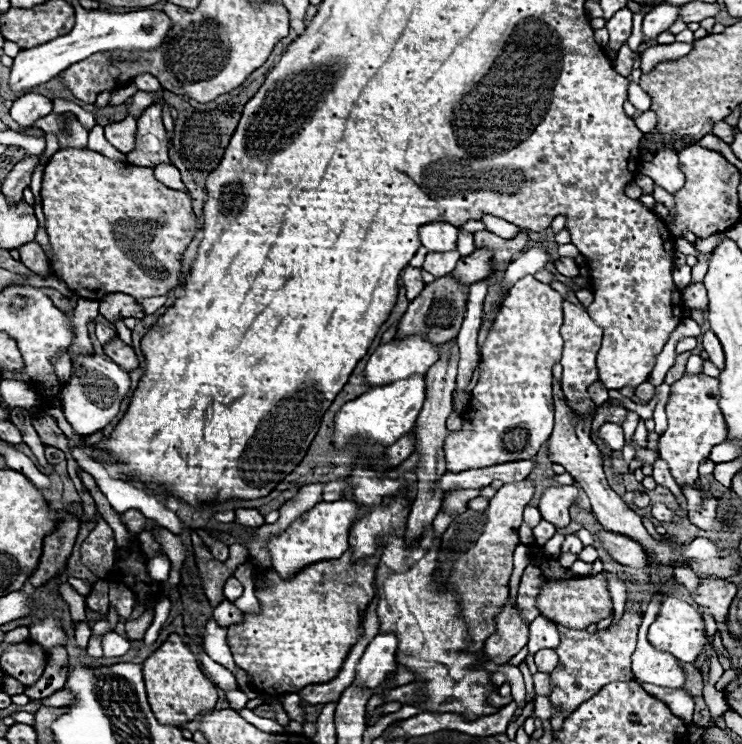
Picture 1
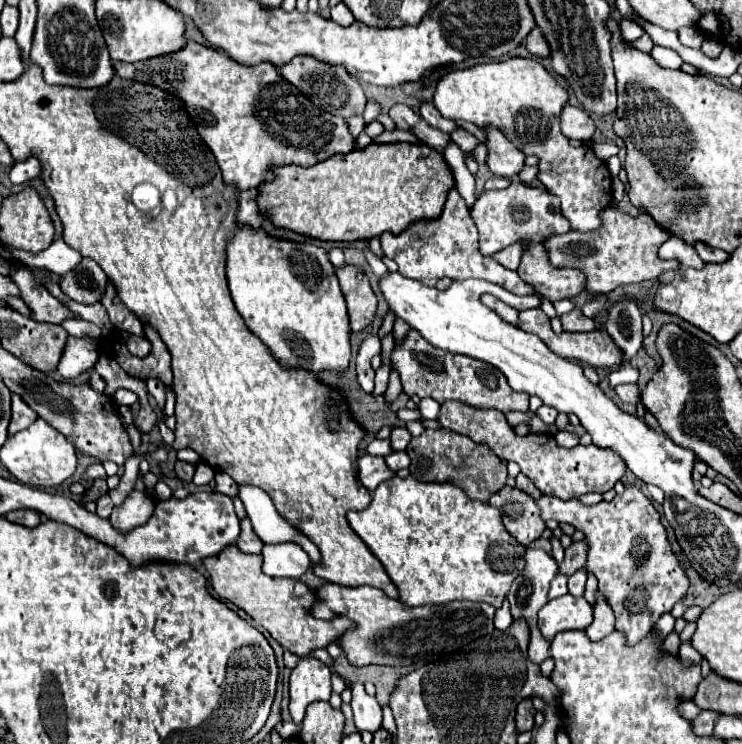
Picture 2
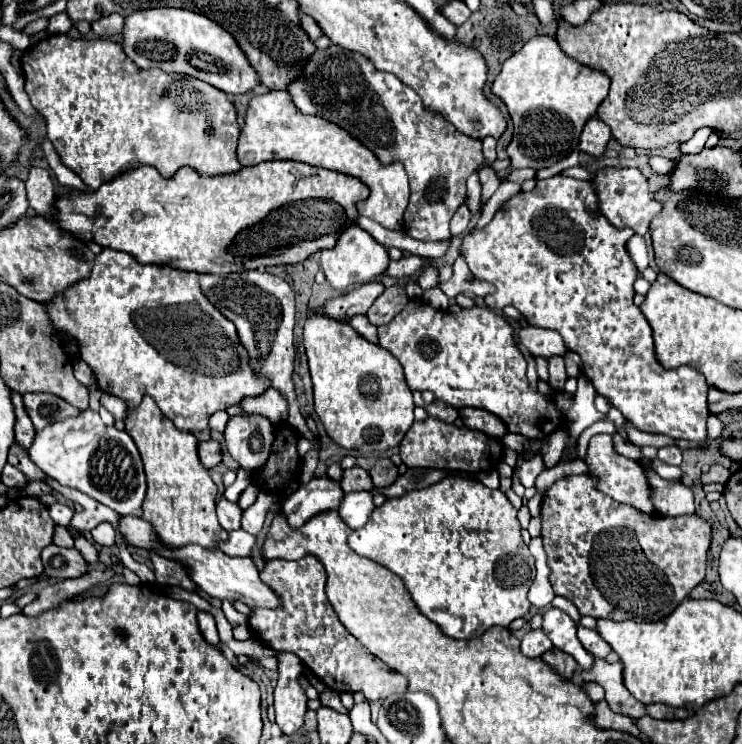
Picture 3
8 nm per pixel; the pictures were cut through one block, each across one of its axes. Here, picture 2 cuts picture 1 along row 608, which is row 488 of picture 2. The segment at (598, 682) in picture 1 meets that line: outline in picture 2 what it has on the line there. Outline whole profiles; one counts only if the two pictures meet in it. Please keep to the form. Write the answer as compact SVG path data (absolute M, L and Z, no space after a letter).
M626 488L622 496L614 496L610 502L600 502L594 506L584 506L580 500L556 500L556 496L540 496L538 506L542 508L544 520L558 520L568 522L576 530L584 532L584 540L588 544L588 558L584 564L584 570L588 574L594 574L600 586L600 592L606 596L610 608L616 616L616 630L626 636L626 644L638 644L656 624L656 620L672 612L674 604L680 602L688 592L688 576L680 568L678 558L672 552L672 546L666 536L666 528L660 522L658 510L652 506L652 502L644 496L638 488Z

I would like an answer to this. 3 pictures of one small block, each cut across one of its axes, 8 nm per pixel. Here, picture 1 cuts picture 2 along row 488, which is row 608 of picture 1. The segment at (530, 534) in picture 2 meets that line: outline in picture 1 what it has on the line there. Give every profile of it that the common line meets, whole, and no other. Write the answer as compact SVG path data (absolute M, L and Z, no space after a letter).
M508 598L496 614L496 632L486 640L486 656L490 662L504 664L528 644L528 624L520 616L518 602Z

